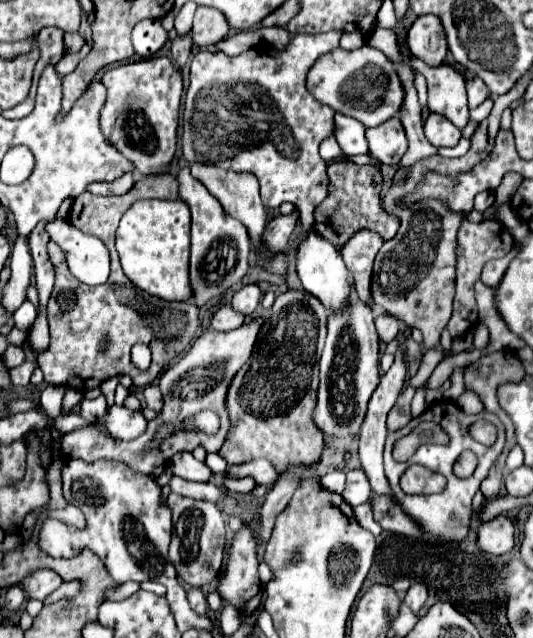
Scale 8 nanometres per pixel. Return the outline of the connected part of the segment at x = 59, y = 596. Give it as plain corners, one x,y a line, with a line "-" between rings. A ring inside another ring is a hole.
73,580
73,582
63,582
53,594
49,594
47,598
45,598
45,604
53,604
53,602
57,602
57,600
71,600
71,598
75,598
79,592
81,592
81,582
79,580

